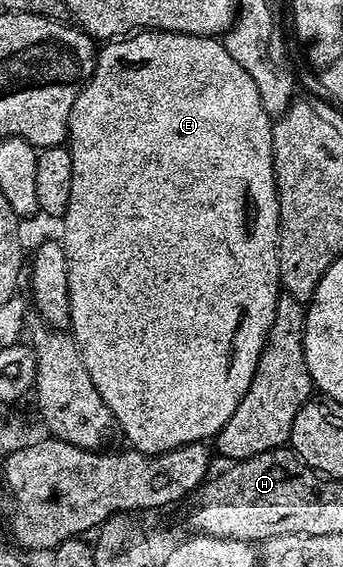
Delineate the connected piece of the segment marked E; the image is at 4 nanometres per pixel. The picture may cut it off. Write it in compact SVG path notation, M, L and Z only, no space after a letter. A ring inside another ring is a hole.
M141 30L131 33L123 38L107 41L97 51L96 68L92 71L92 77L84 83L84 89L78 94L78 98L72 107L72 113L68 119L68 138L66 147L72 154L74 162L74 178L70 182L70 206L62 217L64 224L64 236L62 243L66 250L66 262L68 263L68 285L70 286L70 335L76 341L76 348L84 363L84 368L90 374L90 382L98 390L102 402L110 410L115 427L124 431L124 436L129 440L131 447L137 452L144 452L147 456L156 456L160 452L169 452L175 448L181 448L187 444L198 444L211 441L226 426L230 414L238 410L238 402L246 394L250 382L254 378L254 370L258 366L258 358L264 349L264 343L268 341L268 331L274 322L274 306L282 294L280 287L280 259L276 253L276 243L280 237L280 215L278 214L278 194L276 193L276 175L274 174L274 162L272 161L272 125L273 117L262 106L262 98L258 98L258 86L254 86L254 78L230 58L223 43L211 36L191 36L181 32L157 32L155 30Z

